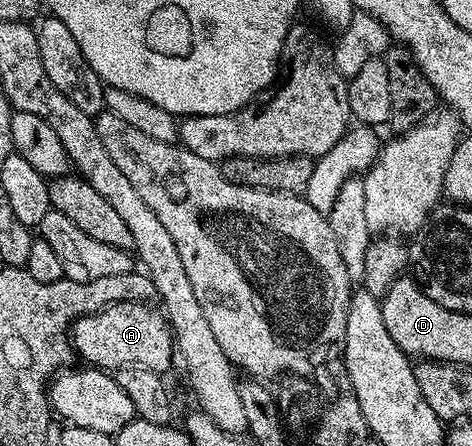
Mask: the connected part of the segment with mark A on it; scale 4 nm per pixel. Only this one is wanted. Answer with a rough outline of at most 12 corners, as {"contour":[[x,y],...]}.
{"contour":[[148,303],[109,304],[71,329],[102,370],[168,373],[173,330]]}

